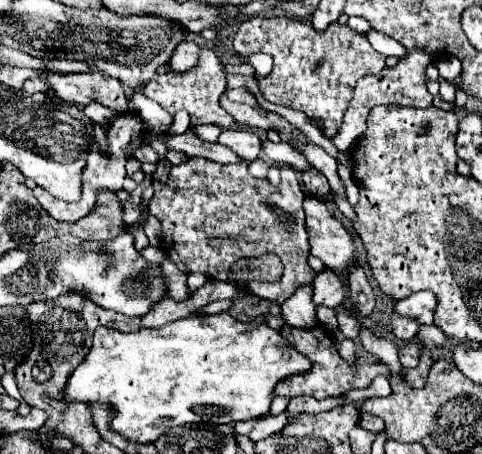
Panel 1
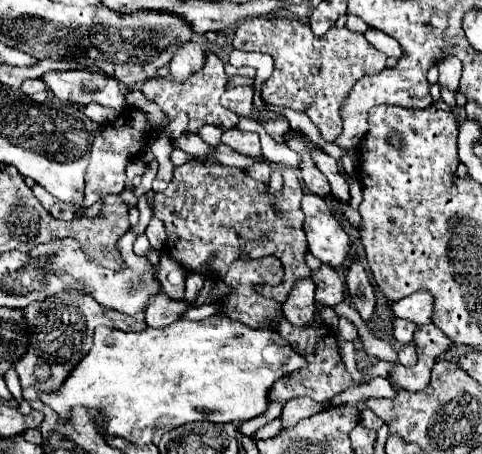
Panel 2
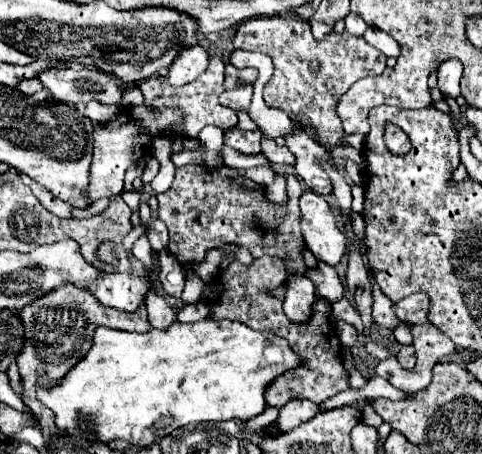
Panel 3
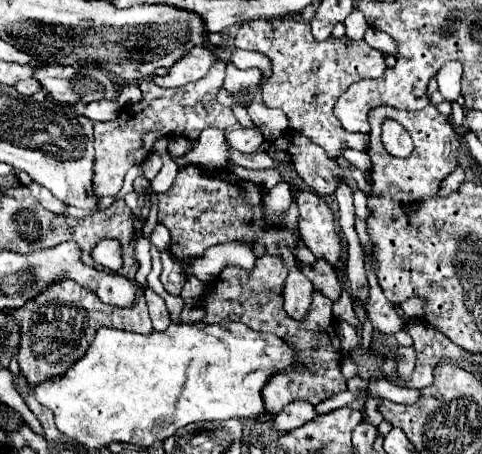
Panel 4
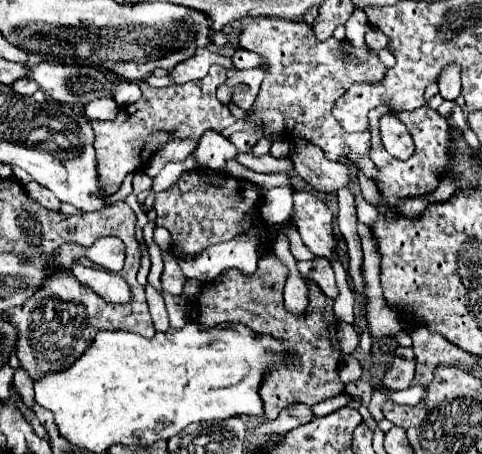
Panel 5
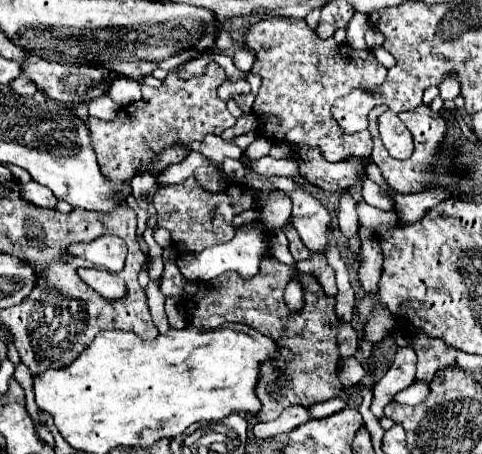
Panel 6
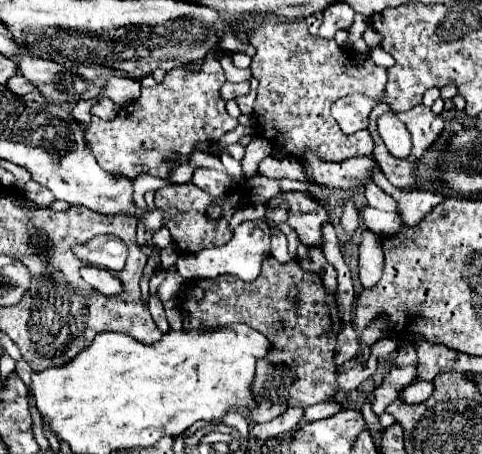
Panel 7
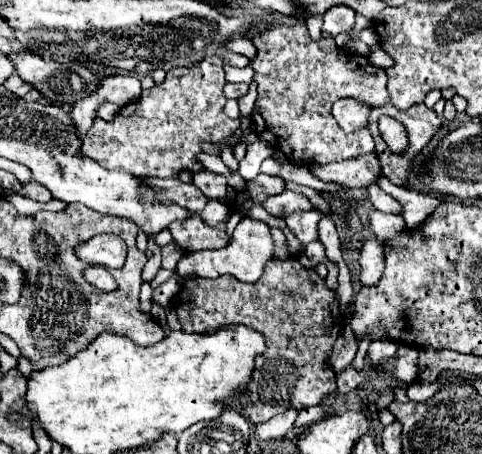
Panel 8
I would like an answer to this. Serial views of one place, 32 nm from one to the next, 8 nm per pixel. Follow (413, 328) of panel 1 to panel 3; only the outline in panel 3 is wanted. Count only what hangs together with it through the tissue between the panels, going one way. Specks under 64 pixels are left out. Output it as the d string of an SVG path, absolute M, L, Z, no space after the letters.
M398 322L396 330L394 330L394 338L400 342L400 344L412 344L412 324L410 322Z

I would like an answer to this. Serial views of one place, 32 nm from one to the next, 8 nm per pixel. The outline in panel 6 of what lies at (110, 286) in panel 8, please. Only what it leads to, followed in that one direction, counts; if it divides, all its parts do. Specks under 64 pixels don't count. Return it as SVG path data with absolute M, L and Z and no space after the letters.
M78 268L78 276L82 282L86 282L92 290L102 294L106 300L120 300L126 296L126 284L124 280L108 270L100 268Z

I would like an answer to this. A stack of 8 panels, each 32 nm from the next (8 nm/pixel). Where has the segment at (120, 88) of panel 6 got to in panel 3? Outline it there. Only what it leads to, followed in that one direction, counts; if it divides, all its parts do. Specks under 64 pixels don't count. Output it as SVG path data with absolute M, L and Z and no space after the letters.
M136 86L134 88L126 88L126 92L122 96L122 106L136 106L136 104L144 104L142 92Z

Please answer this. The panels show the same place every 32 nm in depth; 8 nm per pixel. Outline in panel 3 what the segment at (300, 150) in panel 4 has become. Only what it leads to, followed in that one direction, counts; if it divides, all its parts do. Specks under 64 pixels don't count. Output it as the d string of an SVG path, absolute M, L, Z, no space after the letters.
M294 128L286 136L286 146L296 154L296 170L298 176L302 176L304 184L316 194L330 194L330 178L318 162L318 156L326 156L326 150L320 144L316 144L308 134L304 134L302 128Z

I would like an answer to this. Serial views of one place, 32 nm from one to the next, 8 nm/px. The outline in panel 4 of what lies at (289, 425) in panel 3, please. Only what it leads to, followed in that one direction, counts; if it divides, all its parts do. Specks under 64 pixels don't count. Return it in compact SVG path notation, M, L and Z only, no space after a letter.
M294 400L290 406L286 406L286 408L276 416L276 420L274 420L272 424L274 424L274 428L276 428L278 432L288 432L288 430L294 430L296 426L302 426L304 422L312 420L312 416L316 416L316 410L314 410L312 404Z

